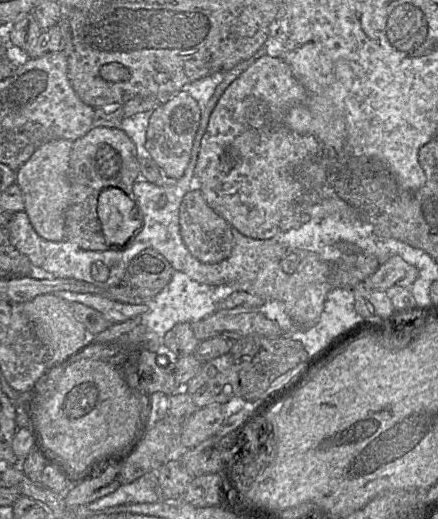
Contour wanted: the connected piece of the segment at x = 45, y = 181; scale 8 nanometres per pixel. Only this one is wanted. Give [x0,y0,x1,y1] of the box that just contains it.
[16,139,72,241]

